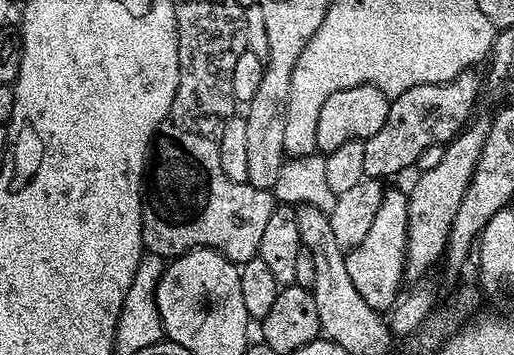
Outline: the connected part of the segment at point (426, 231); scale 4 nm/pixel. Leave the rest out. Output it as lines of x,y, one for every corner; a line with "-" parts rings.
474,116
472,120
470,120
469,124
466,125
465,128
462,129
461,132
458,133
457,136
454,137
448,145
444,146
445,149
443,151
443,159
440,160
440,162
436,164
436,166
431,170
422,172
420,176
417,177
419,179
414,183
413,190
411,188
408,190
407,196
409,198
409,202
407,203
407,251
405,252
405,277
408,278
410,282
420,282
422,278
426,276
424,273
427,272
428,269
436,263
436,261
438,264
438,261
445,254
447,239
449,238
449,232
451,231
451,223
455,223
455,214
459,212
459,203
463,203
463,191
467,191
467,183
471,183
471,175
475,171
475,163
479,163
479,155
483,153
483,143
487,143
487,131
489,130
489,122
490,118
488,116

